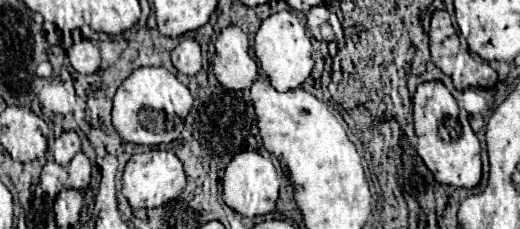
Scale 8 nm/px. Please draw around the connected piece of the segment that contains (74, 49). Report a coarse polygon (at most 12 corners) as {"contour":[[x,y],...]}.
{"contour":[[84,39],[68,49],[78,73],[96,73],[100,49]]}

